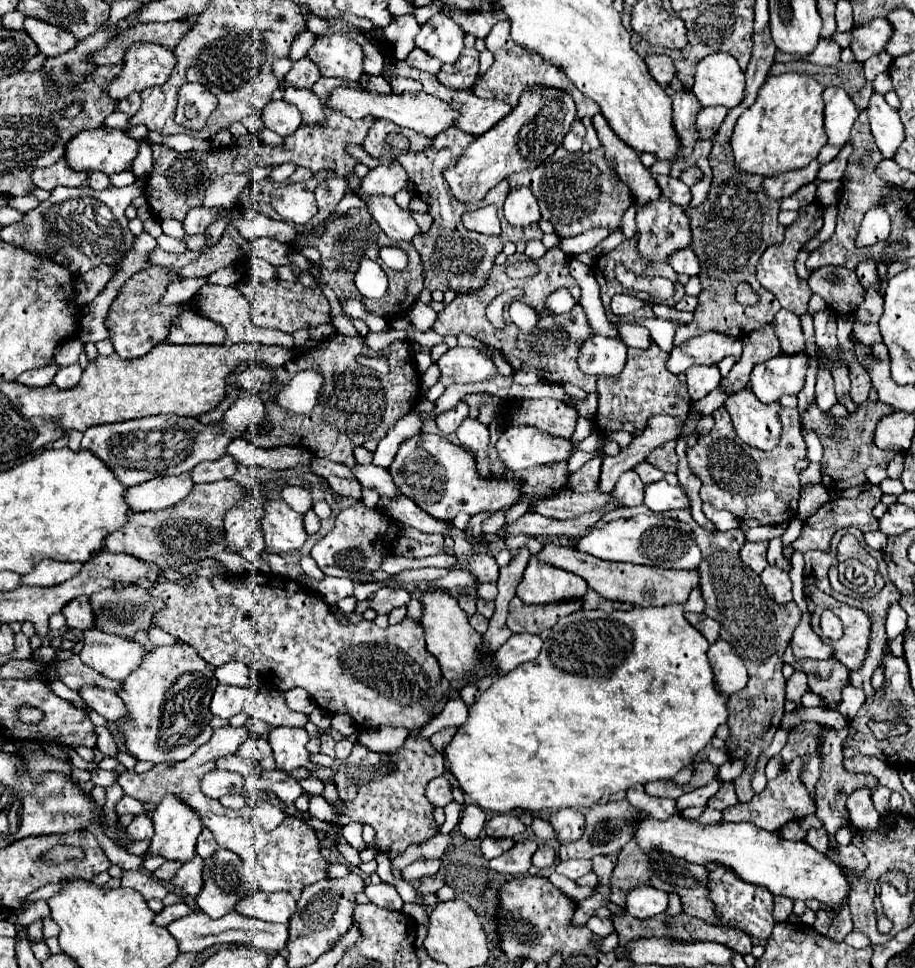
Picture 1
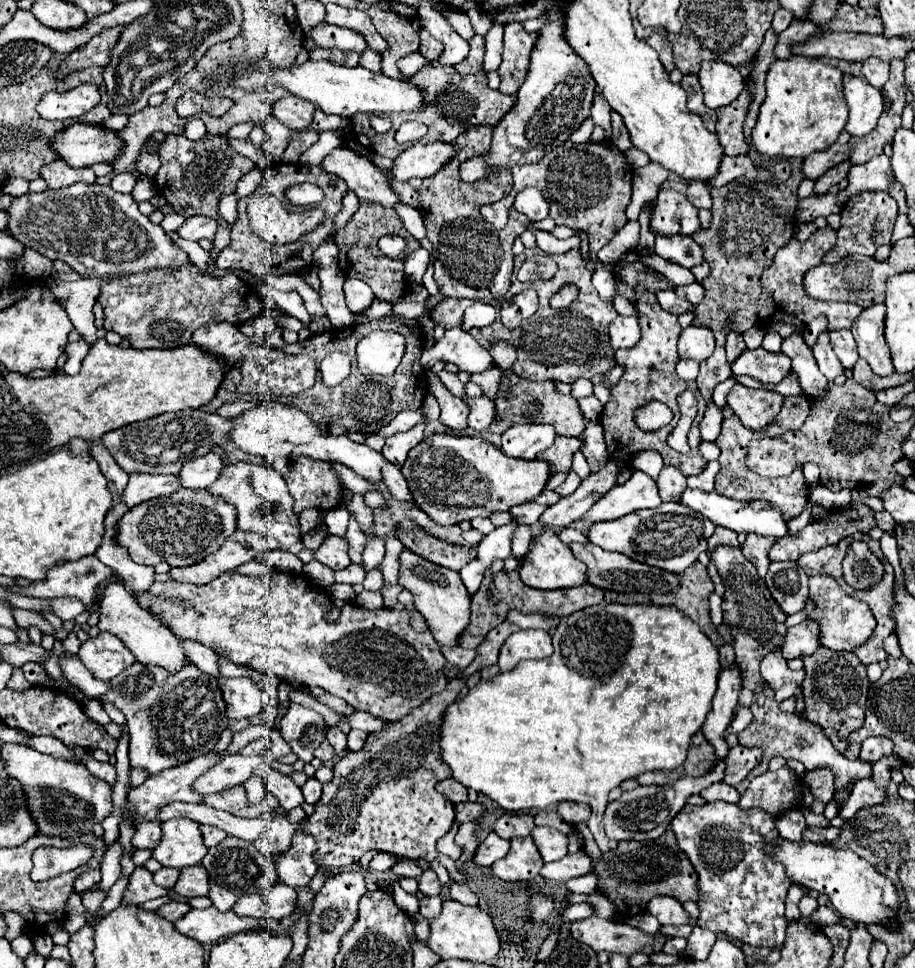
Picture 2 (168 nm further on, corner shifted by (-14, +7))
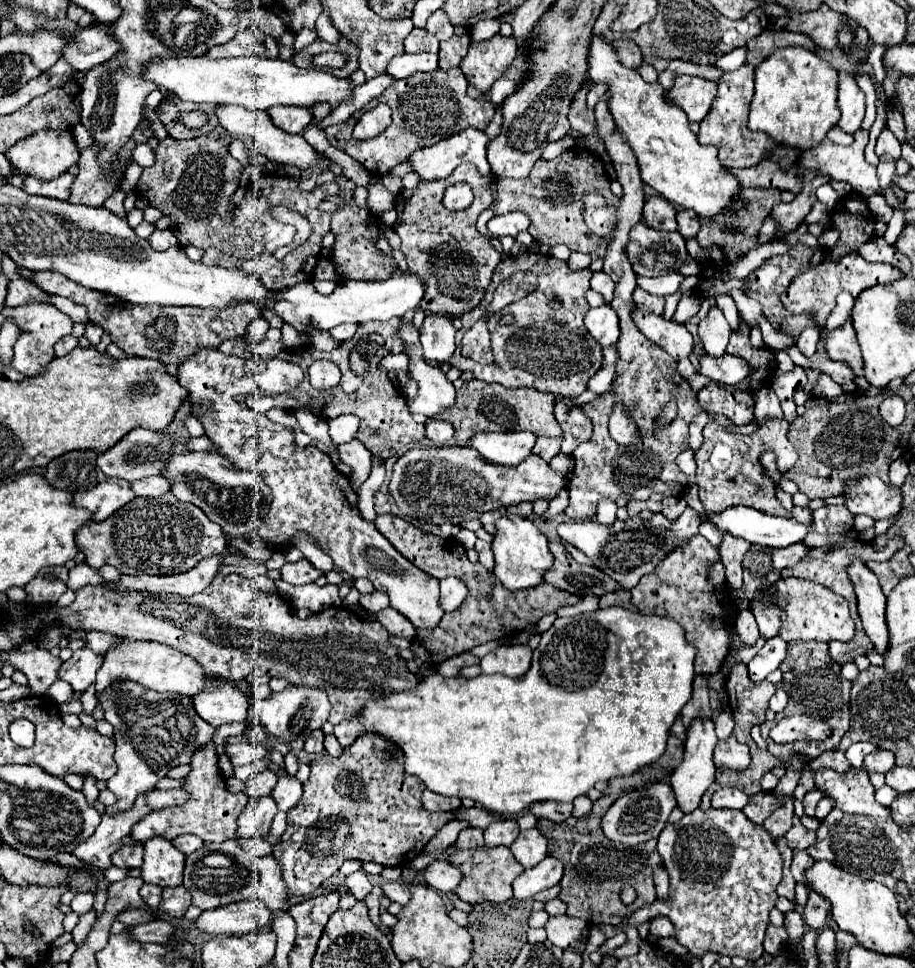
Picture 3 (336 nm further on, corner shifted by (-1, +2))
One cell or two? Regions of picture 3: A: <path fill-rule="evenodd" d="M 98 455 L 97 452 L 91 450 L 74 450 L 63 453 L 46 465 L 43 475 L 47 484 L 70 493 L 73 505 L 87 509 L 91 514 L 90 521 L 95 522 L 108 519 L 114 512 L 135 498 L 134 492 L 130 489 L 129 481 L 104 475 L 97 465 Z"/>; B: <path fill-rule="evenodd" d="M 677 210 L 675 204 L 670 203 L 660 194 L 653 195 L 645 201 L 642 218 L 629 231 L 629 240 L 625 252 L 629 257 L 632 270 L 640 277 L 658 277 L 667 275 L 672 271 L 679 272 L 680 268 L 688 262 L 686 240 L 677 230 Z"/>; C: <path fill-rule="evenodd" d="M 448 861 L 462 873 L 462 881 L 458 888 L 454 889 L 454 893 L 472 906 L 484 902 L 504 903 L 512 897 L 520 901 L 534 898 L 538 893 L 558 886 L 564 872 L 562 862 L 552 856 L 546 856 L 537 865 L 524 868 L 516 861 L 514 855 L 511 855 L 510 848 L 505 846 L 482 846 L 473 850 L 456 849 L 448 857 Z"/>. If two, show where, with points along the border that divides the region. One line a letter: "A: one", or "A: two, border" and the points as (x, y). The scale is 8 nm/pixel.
A: one
B: two, border (643, 219), (652, 228), (676, 230)
C: two, border (525, 868), (511, 883), (513, 896)

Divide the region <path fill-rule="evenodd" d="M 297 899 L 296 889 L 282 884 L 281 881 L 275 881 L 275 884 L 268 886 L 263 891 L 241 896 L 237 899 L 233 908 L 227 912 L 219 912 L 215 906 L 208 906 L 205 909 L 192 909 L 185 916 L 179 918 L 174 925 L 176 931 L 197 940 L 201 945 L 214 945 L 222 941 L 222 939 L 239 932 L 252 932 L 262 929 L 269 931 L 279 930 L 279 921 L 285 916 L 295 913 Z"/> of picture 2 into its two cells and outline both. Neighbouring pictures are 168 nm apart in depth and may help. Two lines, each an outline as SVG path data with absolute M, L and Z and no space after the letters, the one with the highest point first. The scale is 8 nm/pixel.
M281 881L255 894L241 896L233 906L234 914L250 919L281 921L296 911L298 894Z
M215 906L192 909L174 923L175 929L184 936L197 940L201 945L216 944L222 939L238 934L262 929L279 930L279 921L250 919L234 914L233 909L219 912Z

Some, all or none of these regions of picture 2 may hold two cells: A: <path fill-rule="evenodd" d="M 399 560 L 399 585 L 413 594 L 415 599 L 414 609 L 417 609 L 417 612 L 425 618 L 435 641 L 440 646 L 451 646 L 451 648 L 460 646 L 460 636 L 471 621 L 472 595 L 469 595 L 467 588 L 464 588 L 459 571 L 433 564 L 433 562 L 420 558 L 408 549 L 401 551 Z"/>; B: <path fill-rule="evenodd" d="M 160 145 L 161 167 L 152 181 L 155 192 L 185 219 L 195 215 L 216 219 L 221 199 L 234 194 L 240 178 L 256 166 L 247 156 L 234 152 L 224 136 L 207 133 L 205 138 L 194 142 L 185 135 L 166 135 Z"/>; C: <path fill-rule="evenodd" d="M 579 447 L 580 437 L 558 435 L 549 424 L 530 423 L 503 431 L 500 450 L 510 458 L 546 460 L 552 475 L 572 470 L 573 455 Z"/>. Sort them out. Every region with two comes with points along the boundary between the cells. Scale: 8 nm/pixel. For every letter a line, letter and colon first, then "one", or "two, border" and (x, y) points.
A: one
B: one
C: two, border (558, 435), (551, 447), (544, 450), (539, 457)

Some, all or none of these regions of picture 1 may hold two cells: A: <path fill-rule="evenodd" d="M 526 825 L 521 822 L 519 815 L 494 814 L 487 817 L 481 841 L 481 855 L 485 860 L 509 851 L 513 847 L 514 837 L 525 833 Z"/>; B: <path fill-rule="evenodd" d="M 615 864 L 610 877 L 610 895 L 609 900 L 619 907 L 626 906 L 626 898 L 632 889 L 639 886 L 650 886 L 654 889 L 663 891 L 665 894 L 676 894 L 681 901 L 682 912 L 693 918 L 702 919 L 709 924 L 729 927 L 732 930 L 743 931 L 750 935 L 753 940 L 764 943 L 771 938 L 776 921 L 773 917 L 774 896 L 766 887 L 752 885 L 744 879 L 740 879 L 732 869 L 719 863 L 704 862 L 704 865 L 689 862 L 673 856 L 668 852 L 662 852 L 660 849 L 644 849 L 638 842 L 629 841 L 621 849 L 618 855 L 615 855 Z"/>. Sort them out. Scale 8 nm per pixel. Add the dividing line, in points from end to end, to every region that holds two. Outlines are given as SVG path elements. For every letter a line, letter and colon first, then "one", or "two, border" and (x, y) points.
A: two, border (483, 835), (485, 834), (493, 838), (512, 839)
B: two, border (704, 865), (707, 874), (705, 879), (706, 897), (713, 910), (716, 922)

